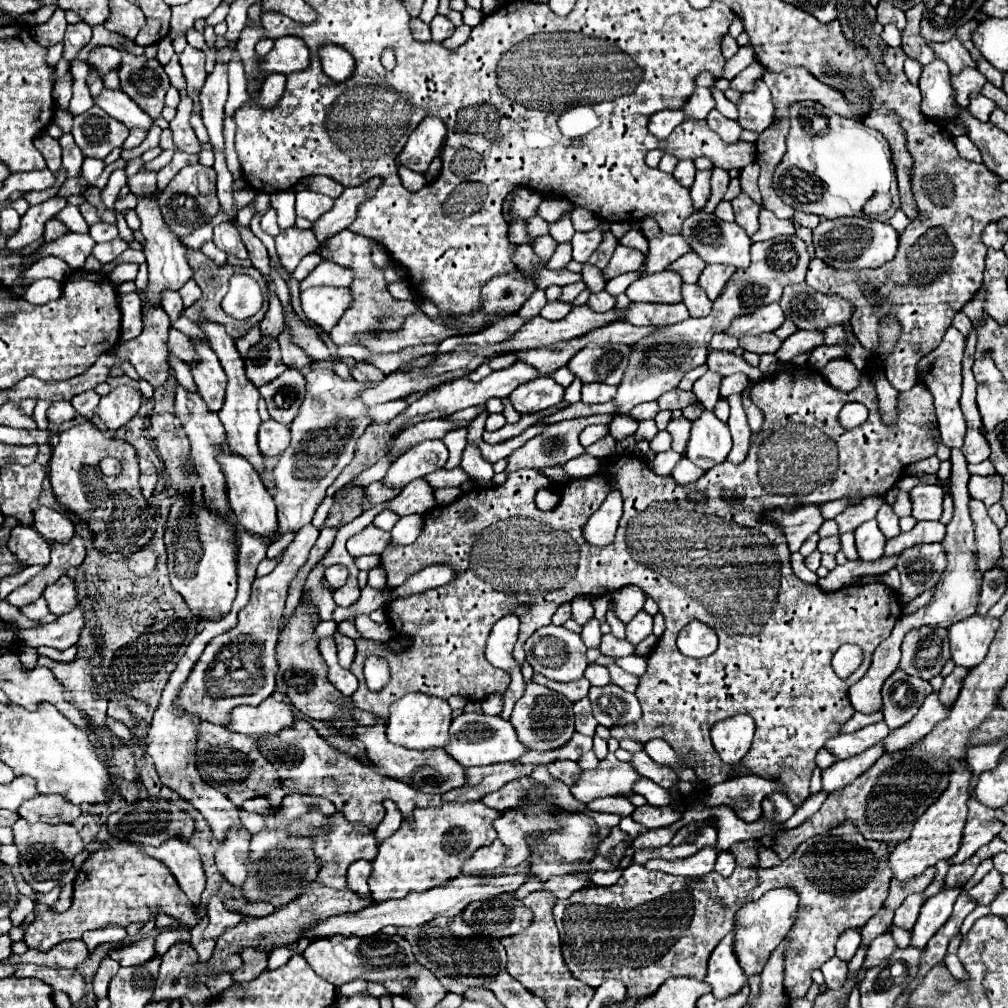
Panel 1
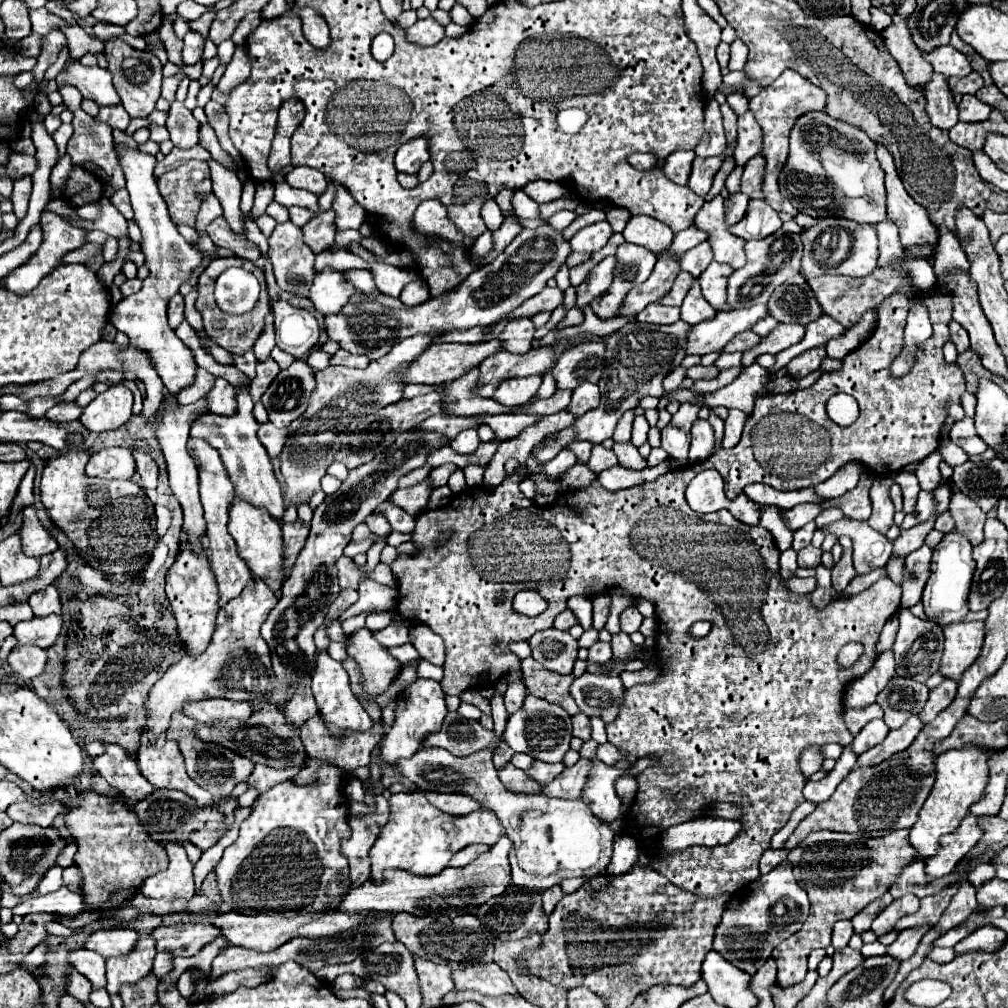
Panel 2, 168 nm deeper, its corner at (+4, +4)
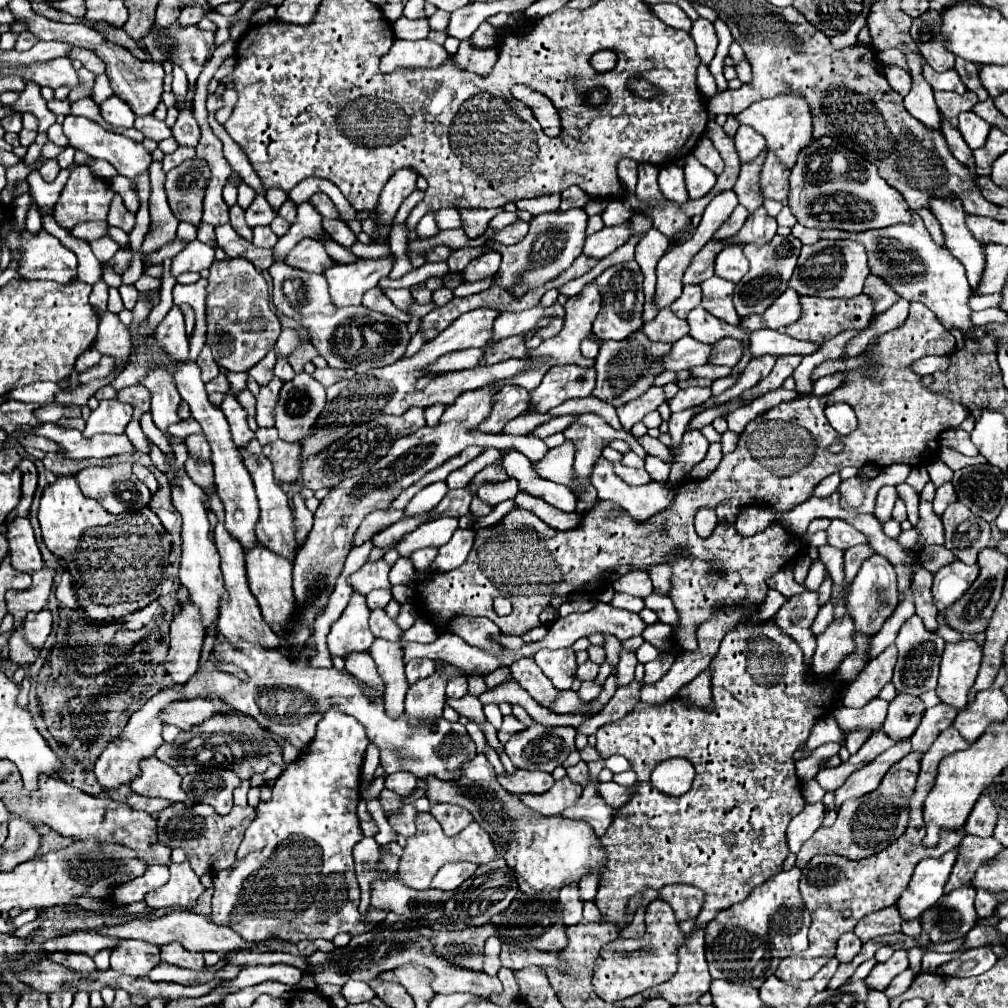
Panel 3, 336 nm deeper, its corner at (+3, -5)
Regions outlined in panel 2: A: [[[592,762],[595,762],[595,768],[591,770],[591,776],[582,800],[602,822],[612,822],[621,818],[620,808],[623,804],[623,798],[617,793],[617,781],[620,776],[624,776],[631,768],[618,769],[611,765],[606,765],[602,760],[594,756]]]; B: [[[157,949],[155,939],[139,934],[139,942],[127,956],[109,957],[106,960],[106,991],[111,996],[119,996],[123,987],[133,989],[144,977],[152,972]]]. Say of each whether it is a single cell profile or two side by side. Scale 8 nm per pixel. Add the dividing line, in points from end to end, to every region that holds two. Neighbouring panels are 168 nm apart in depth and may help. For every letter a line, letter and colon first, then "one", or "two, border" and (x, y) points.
A: one
B: one

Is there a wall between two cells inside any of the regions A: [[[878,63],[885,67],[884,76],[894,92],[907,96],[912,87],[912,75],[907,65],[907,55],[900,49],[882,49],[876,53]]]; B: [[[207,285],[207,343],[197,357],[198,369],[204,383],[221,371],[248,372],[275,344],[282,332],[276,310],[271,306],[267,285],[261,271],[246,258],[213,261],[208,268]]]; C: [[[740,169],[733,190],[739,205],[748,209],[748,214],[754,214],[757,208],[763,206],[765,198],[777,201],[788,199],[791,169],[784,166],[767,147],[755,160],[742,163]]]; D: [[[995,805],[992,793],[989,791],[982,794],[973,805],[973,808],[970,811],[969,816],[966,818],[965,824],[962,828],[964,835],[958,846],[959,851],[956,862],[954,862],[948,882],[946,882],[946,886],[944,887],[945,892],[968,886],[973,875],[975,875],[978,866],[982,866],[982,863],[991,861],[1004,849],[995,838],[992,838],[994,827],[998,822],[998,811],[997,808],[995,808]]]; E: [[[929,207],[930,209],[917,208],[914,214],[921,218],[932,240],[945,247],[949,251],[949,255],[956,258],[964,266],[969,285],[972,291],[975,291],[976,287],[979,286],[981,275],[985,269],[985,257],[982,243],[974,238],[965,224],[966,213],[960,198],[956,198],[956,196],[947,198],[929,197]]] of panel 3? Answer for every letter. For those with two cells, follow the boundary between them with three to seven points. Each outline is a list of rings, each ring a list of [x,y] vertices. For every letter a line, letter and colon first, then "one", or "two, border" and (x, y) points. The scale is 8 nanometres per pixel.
A: two, border (885, 67), (893, 64), (902, 67), (909, 73)
B: two, border (205, 345), (210, 350), (214, 362), (222, 370)
C: two, border (769, 152), (765, 156), (759, 172), (759, 187), (764, 198)
D: two, border (964, 833), (980, 837), (991, 836)
E: two, border (930, 209), (930, 212), (939, 223), (942, 232), (943, 241), (941, 244)

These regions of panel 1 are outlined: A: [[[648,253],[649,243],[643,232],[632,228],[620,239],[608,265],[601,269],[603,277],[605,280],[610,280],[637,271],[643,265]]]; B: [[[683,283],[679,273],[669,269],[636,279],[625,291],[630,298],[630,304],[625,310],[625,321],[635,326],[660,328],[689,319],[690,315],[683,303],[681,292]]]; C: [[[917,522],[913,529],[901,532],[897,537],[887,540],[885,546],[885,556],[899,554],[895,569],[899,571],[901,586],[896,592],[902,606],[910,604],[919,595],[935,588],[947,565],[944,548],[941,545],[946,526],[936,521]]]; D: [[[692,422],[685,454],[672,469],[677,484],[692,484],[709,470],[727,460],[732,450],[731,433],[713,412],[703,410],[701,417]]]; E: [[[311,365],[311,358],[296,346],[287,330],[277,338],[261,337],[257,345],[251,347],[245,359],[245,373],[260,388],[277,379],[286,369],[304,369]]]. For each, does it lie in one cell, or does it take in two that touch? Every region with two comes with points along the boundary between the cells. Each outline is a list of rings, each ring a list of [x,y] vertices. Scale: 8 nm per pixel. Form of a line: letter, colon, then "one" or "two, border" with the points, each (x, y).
A: two, border (619, 244), (637, 249), (645, 257)
B: two, border (630, 302), (656, 303), (682, 302)
C: two, border (940, 543), (914, 544), (898, 553)
D: two, border (683, 455), (687, 456), (704, 470)
E: two, border (277, 338), (279, 357), (289, 367)

